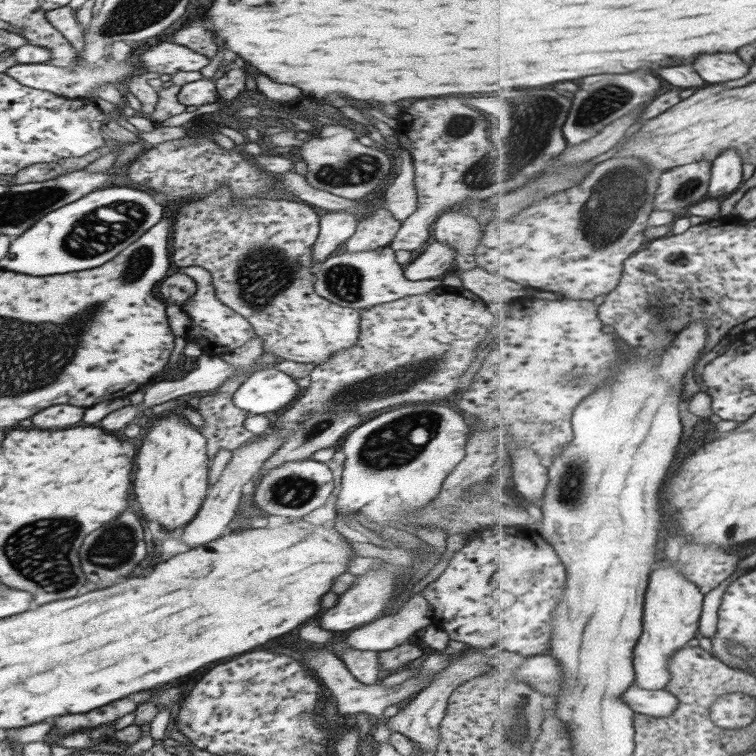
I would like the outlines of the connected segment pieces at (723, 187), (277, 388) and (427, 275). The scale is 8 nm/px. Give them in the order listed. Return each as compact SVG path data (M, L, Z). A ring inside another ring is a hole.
M727 150L713 162L709 194L713 198L733 194L743 182L743 160L737 150Z
M274 366L254 370L232 394L232 404L249 415L285 408L297 396L295 381Z
M437 241L425 247L425 250L409 263L401 267L403 276L410 281L437 278L445 274L453 264L455 249L443 246Z

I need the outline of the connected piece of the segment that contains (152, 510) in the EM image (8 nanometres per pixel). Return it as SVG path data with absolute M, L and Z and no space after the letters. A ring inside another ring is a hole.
M179 410L163 413L151 430L137 440L135 454L135 502L146 521L158 522L167 532L183 528L199 510L207 487L210 464L205 437L179 414Z

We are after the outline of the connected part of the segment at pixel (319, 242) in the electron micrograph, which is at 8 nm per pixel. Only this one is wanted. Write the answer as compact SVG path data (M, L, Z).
M327 211L320 215L318 235L311 252L314 265L325 261L341 242L353 234L358 219L352 211Z

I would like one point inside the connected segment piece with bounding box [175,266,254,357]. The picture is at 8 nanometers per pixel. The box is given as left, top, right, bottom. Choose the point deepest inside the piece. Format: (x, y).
(215, 327)

